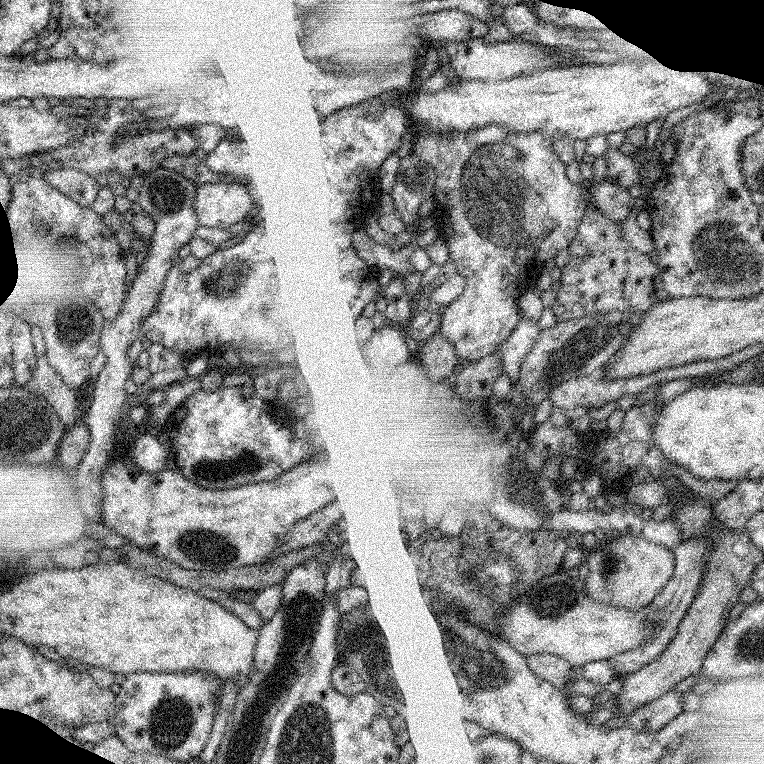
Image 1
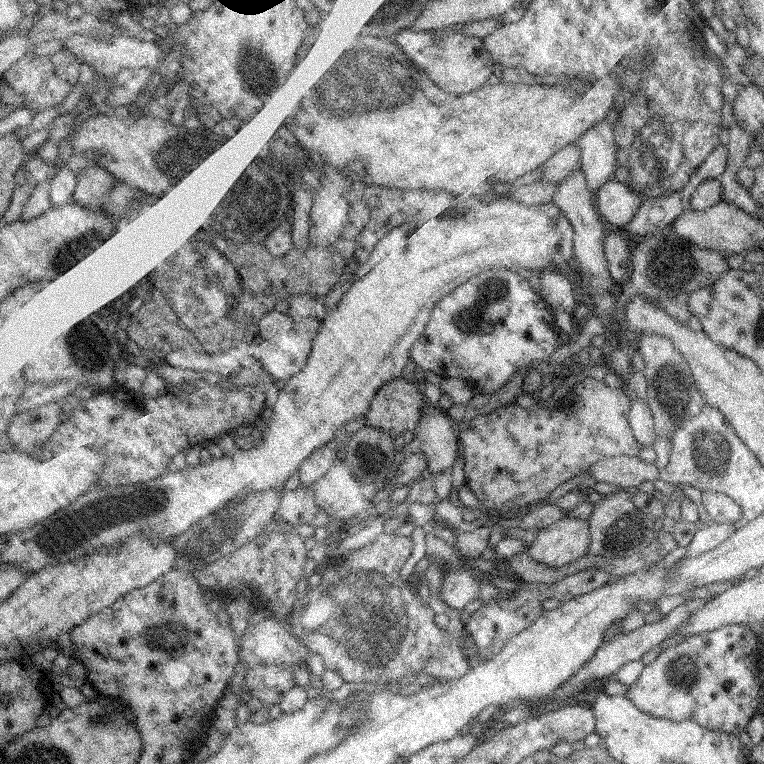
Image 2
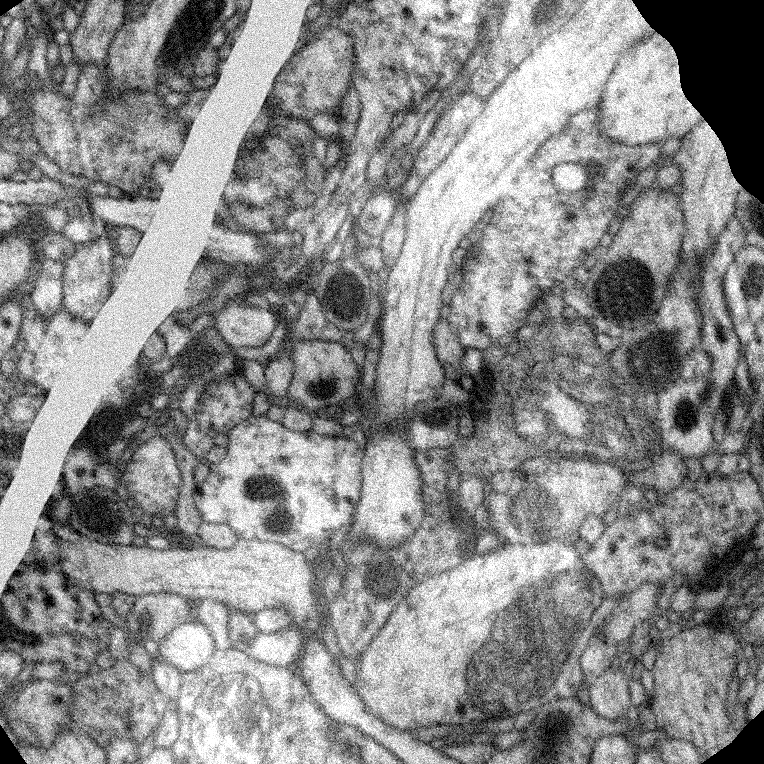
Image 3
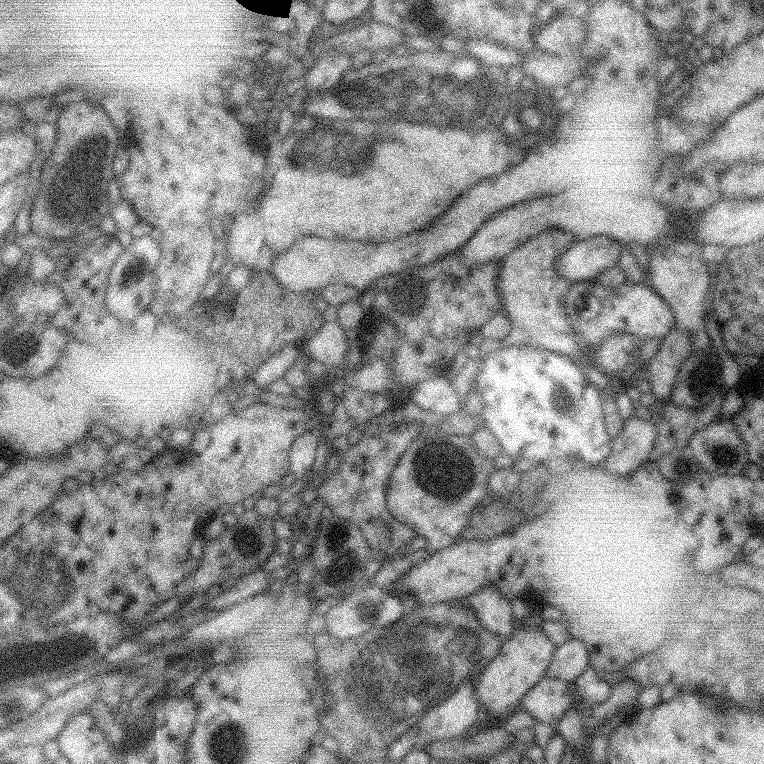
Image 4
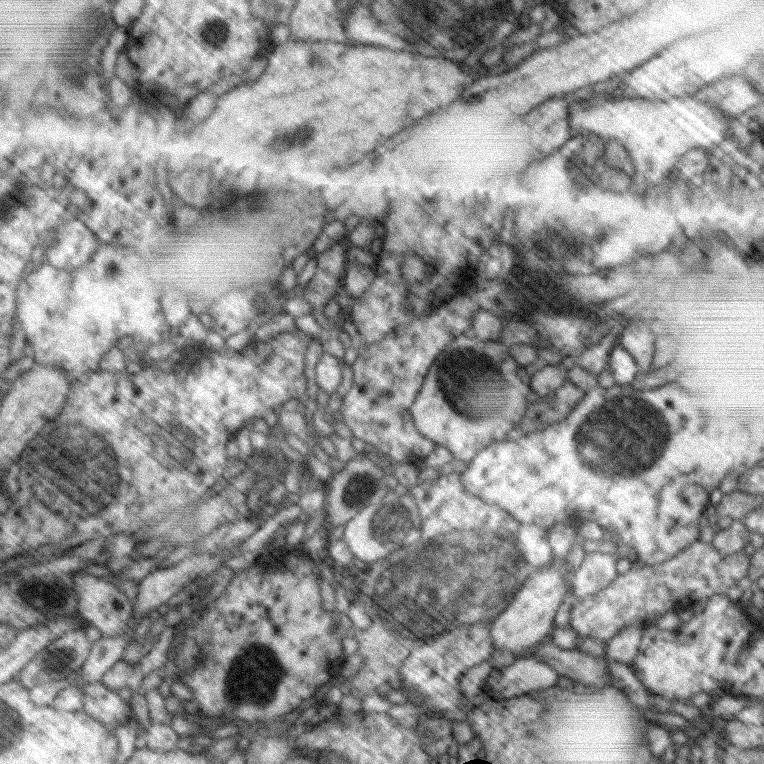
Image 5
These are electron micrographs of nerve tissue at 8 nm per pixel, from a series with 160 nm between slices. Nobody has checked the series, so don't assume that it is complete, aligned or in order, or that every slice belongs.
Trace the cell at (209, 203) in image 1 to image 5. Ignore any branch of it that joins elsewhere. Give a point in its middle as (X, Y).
(531, 615)

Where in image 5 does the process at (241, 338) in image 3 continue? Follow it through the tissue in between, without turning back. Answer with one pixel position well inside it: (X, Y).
(532, 540)

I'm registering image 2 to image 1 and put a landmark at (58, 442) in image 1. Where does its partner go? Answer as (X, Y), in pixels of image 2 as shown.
(636, 258)

